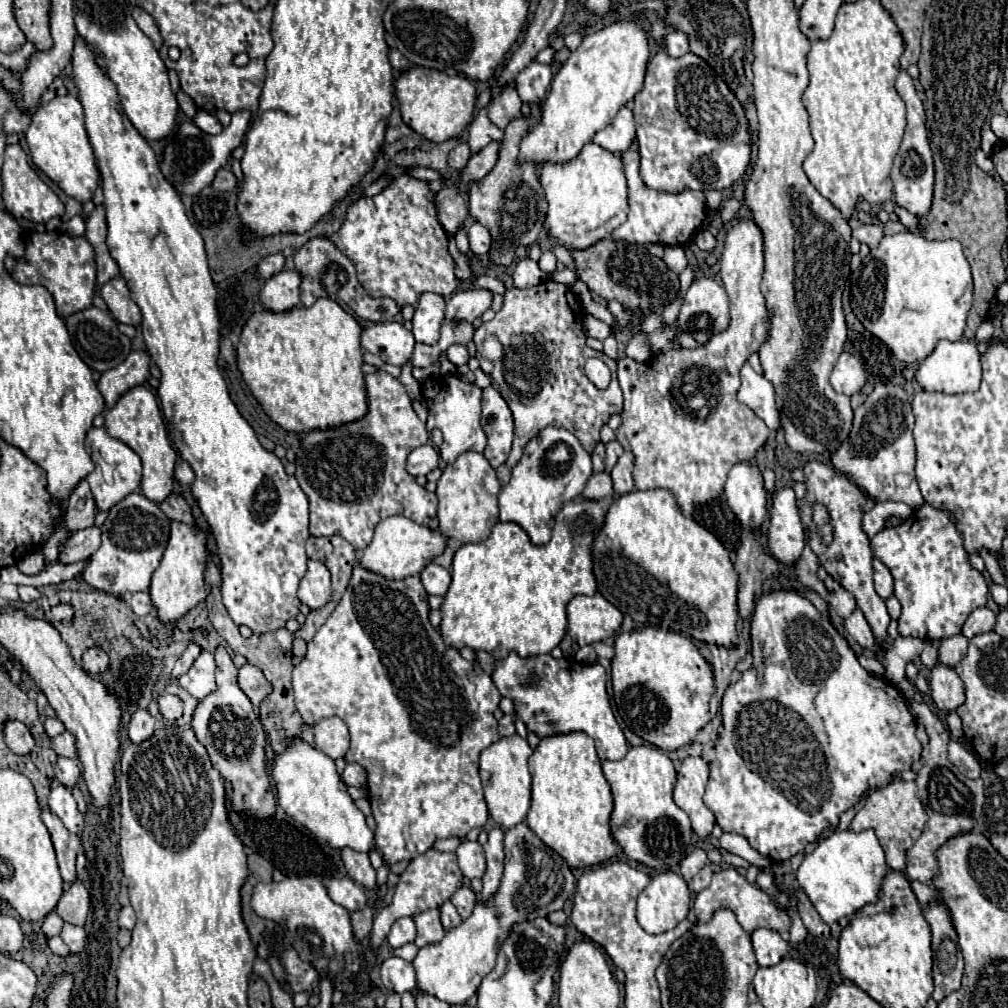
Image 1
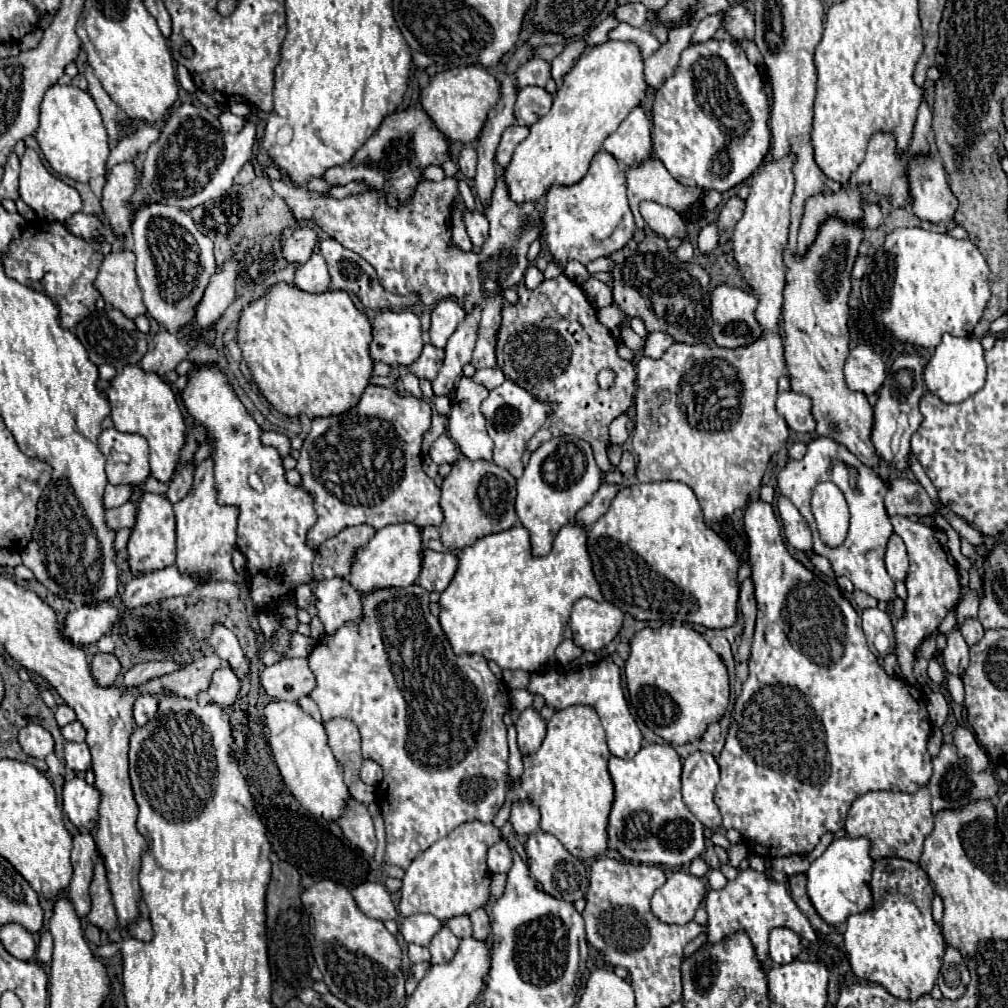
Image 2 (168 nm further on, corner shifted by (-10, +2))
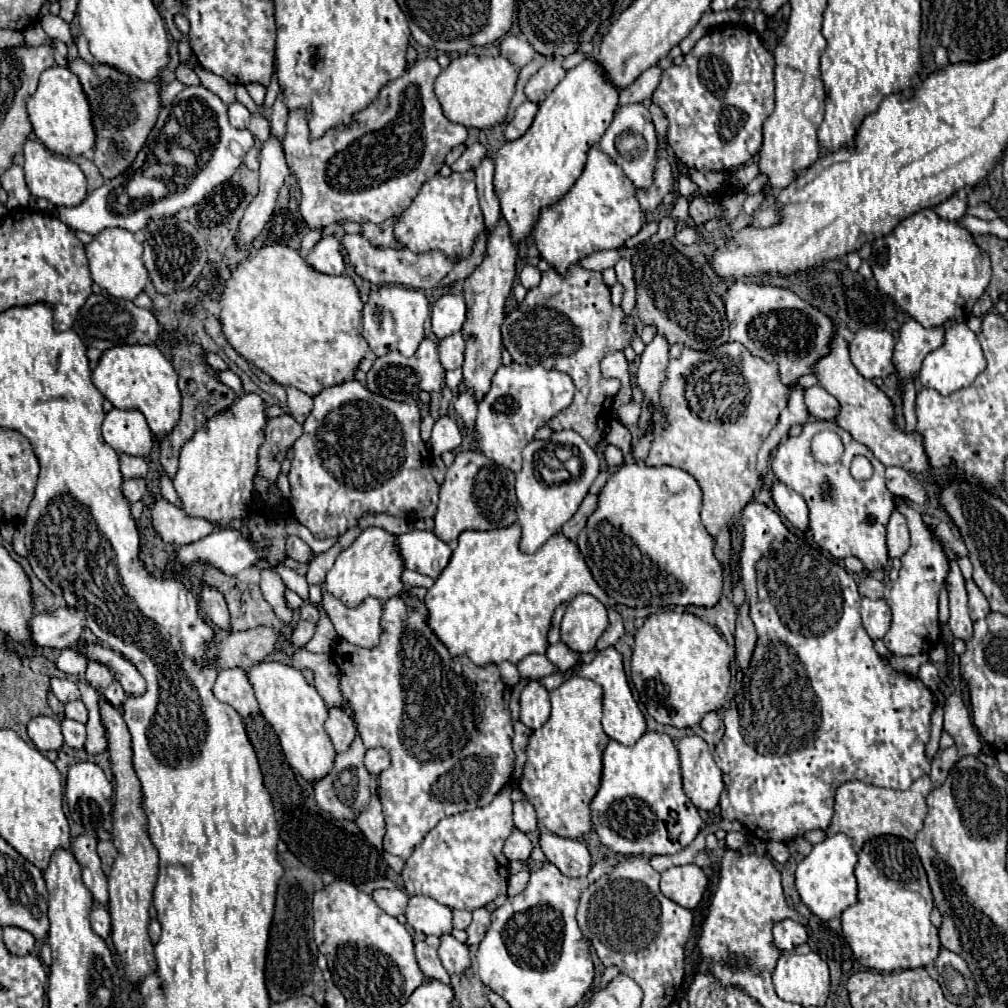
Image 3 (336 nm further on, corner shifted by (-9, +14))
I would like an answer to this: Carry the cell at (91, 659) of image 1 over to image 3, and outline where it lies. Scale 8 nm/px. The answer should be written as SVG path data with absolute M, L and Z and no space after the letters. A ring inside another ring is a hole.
M88 661L86 681L88 681L92 687L96 687L98 691L104 691L104 689L114 681L114 677L112 677L112 673L108 671L106 665L102 665L102 663L98 663L98 661Z

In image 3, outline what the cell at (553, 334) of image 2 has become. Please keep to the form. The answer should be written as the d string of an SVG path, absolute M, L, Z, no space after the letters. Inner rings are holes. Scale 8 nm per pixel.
M572 265L566 275L554 269L542 273L540 285L528 291L524 303L506 315L502 343L516 363L540 363L546 369L558 369L574 379L576 397L572 405L560 411L548 427L556 431L572 429L582 435L590 447L596 447L612 421L612 403L620 389L620 381L604 379L600 361L628 347L634 333L634 319L624 315L622 307L612 305L610 287L604 283L602 273Z

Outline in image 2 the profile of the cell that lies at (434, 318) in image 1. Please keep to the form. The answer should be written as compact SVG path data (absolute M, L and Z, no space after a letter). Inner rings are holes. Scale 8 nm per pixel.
M453 299L439 301L431 311L431 329L429 329L431 343L443 349L447 339L453 335L457 321L461 321L461 317L465 317L465 311L457 301Z

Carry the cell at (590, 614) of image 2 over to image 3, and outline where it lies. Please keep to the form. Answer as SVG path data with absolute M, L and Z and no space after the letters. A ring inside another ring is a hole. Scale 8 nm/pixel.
M582 593L568 603L568 609L560 625L560 639L570 651L592 651L606 627L606 607L596 597Z

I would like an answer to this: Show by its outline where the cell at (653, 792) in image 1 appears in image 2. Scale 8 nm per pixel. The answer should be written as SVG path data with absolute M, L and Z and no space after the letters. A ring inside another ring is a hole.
M645 745L633 759L609 759L609 773L615 785L615 803L609 815L609 847L617 849L631 863L653 863L675 869L689 869L689 863L705 851L703 825L681 799L681 759L671 745Z

